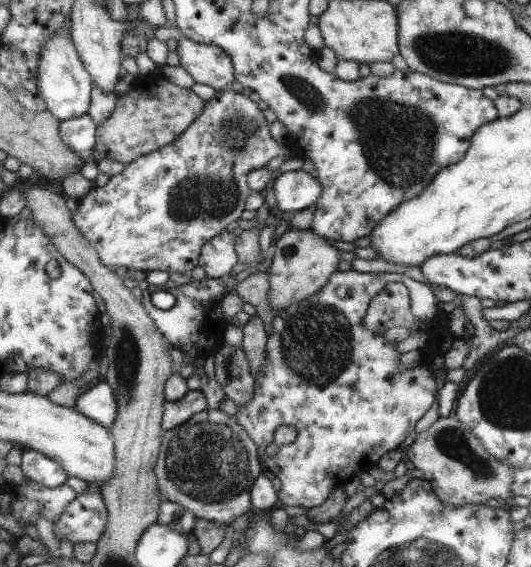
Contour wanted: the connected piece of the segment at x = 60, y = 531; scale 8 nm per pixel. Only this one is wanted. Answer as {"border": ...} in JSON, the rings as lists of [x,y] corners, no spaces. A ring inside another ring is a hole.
{"border":[[[89,484],[85,492],[77,494],[71,504],[67,504],[65,512],[53,522],[55,538],[77,542],[97,544],[103,528],[107,524],[107,508],[97,484]]]}

